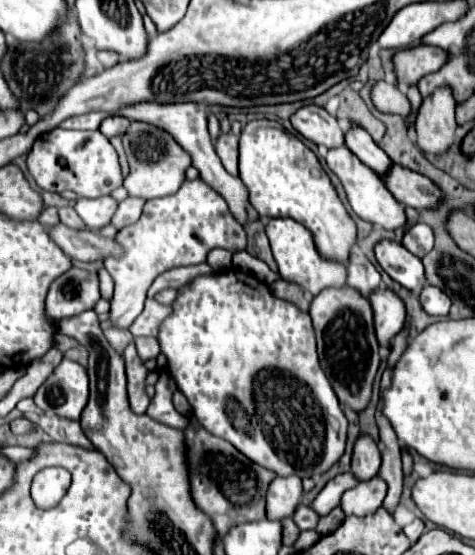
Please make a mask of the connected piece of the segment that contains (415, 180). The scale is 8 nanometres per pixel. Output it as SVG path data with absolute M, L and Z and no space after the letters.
M399 164L391 166L391 172L387 172L387 180L383 180L383 184L397 202L411 208L435 208L441 200L439 188L429 178Z

